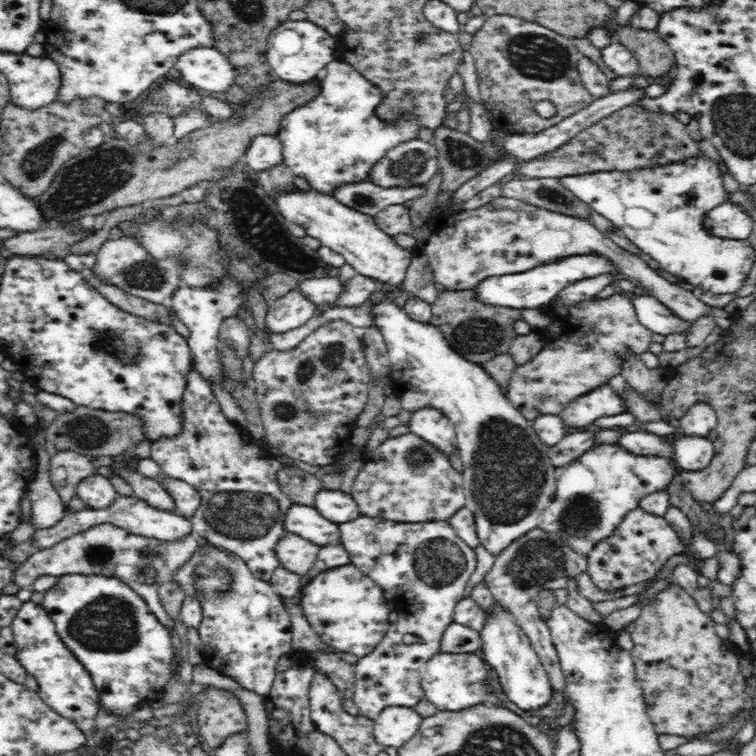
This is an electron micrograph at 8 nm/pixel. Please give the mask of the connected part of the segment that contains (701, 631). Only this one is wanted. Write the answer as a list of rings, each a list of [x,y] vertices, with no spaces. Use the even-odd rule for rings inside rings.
[[[671,583],[654,600],[643,606],[640,616],[629,630],[634,642],[631,657],[636,667],[636,681],[642,688],[647,715],[658,734],[703,739],[706,732],[732,722],[736,714],[743,710],[747,679],[740,672],[738,654],[732,652],[732,647],[718,637],[714,625],[713,620],[701,611],[684,588]]]

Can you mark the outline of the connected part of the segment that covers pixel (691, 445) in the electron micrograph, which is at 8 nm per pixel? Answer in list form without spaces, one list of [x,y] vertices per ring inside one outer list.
[[[677,435],[673,449],[679,468],[688,472],[706,468],[715,453],[713,442],[702,436]]]

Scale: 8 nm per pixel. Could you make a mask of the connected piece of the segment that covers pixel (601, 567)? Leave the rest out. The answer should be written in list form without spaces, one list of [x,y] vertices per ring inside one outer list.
[[[640,507],[635,508],[622,519],[612,536],[602,540],[586,557],[586,573],[598,589],[620,590],[654,579],[671,556],[692,552],[703,560],[716,557],[722,546],[710,540],[708,533],[695,528],[692,530],[692,543],[682,543],[676,530],[664,517],[647,513]]]

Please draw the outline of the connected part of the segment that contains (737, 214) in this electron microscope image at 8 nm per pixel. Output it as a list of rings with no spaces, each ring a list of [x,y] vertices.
[[[730,202],[708,211],[703,218],[707,231],[714,236],[744,240],[750,236],[754,221],[740,205]]]

